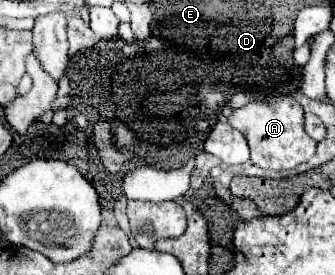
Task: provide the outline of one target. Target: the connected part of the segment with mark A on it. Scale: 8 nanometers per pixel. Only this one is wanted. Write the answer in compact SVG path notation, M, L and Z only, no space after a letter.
M272 96L266 102L252 102L244 108L238 108L232 112L232 116L228 118L228 122L232 126L236 126L238 132L242 132L248 140L250 146L250 156L252 156L252 163L260 168L268 168L268 170L276 171L276 179L278 179L278 172L286 172L286 170L294 170L296 166L308 162L314 154L316 154L316 142L306 134L304 130L304 110L302 106L292 98L292 96Z

